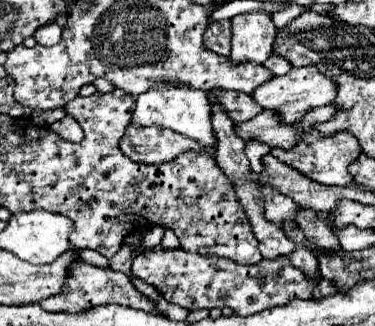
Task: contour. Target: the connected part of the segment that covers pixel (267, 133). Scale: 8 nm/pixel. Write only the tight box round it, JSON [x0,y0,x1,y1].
[236,104,338,150]

